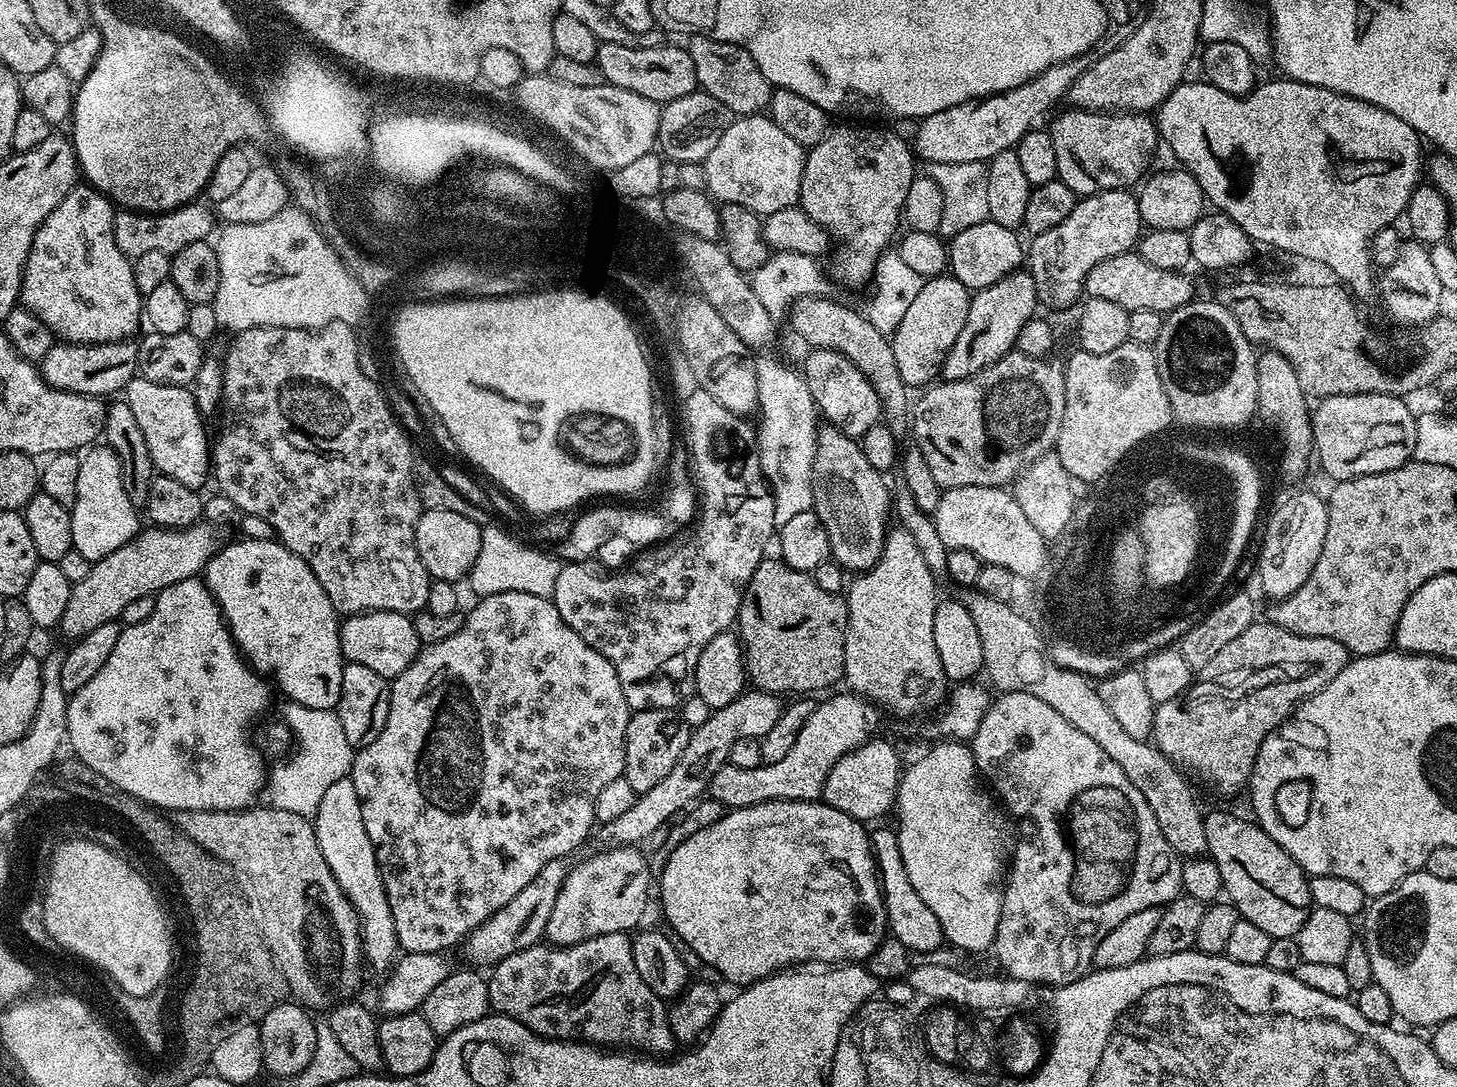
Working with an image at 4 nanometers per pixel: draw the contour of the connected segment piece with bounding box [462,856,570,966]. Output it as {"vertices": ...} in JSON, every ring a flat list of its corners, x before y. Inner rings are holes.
{"vertices":[[562,856,546,862,546,866,542,866,542,870,534,874,522,894,510,898,510,902,502,906,502,910,498,910,489,920,482,922,482,926,470,933,462,944,465,958,472,963,469,965,491,966,518,950,541,943,548,931,550,914,554,914,554,901,558,899,558,890,562,890,562,882,568,877,569,867,569,861]]}

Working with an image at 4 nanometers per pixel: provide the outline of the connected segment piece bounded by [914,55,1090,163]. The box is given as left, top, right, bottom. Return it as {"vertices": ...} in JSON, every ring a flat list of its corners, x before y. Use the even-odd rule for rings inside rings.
{"vertices":[[1087,55,1075,56,1072,60,1058,62,1042,74,1038,74,1030,82,1026,82,1017,88,1011,88,1005,92,997,92,995,96,985,96,979,100,973,100,967,104,950,106,946,110,938,110,938,114,930,114,923,117,916,126,916,138,914,141,914,152,921,161,927,163,978,163,993,160,1002,150,1015,148,1016,144,1031,128,1037,127,1040,120,1059,100,1063,101,1068,95,1070,86,1074,86,1076,79,1088,69,1090,63]]}

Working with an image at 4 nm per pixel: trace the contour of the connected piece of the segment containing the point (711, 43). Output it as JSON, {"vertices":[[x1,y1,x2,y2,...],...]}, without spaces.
{"vertices":[[692,34,688,38,686,47,690,59,694,61,694,74,699,91,710,94,710,98,718,98,718,102,722,102,722,106,726,106,726,110,730,110,737,117,755,116,767,109,773,85,768,83,762,70,758,70,758,62,750,58,745,48,716,40,710,34]]}

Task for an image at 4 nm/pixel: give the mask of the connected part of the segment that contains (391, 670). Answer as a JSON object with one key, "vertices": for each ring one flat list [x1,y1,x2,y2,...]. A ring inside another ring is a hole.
{"vertices":[[360,612,357,616,344,616,340,626,340,649,345,661,358,666,367,666,374,674,394,678,414,662,422,645,412,625,412,616,402,612]]}

